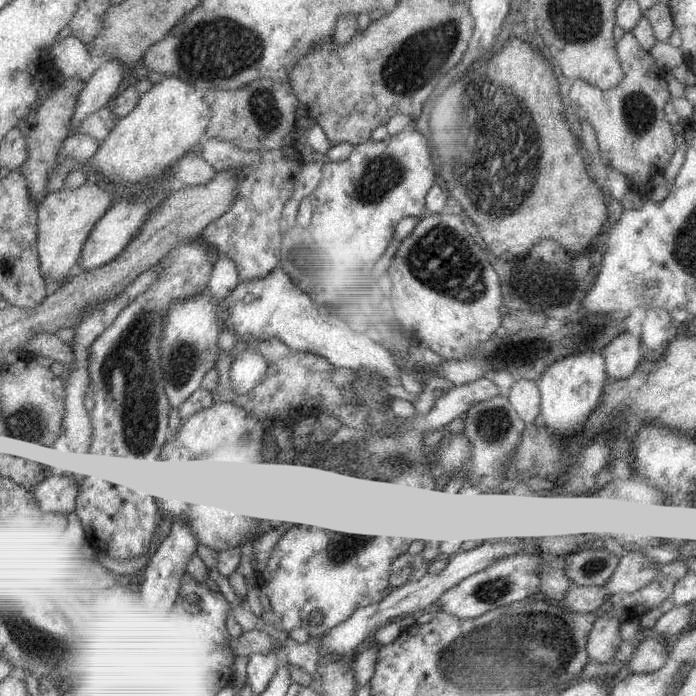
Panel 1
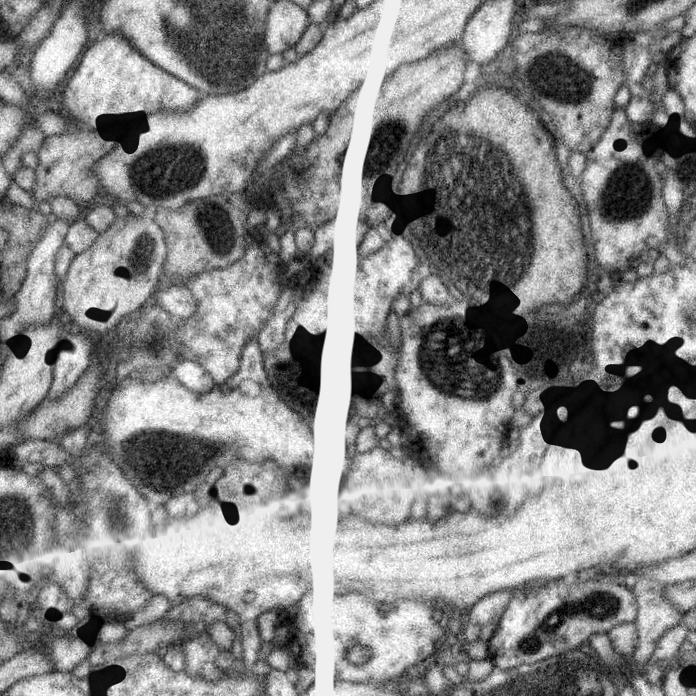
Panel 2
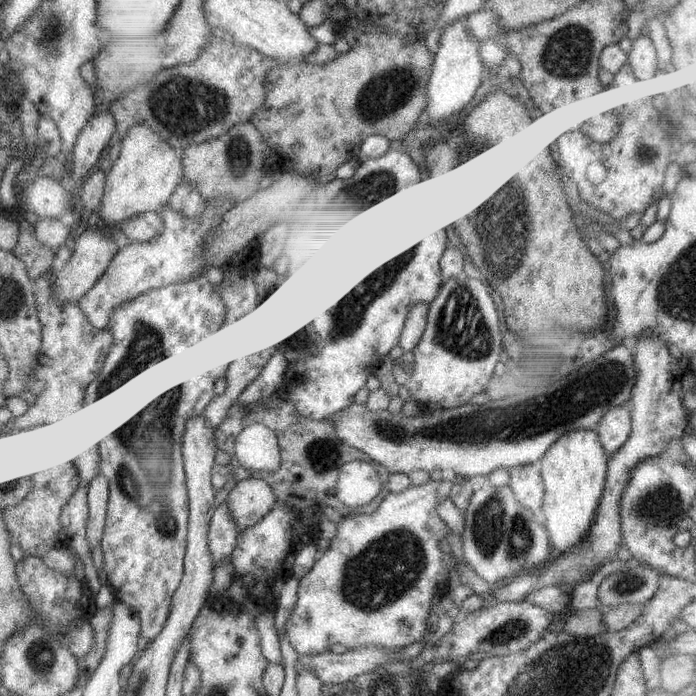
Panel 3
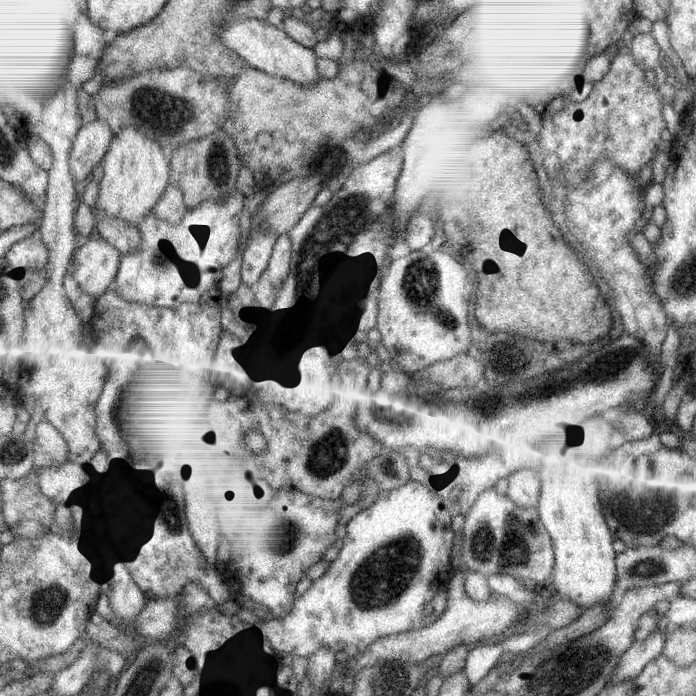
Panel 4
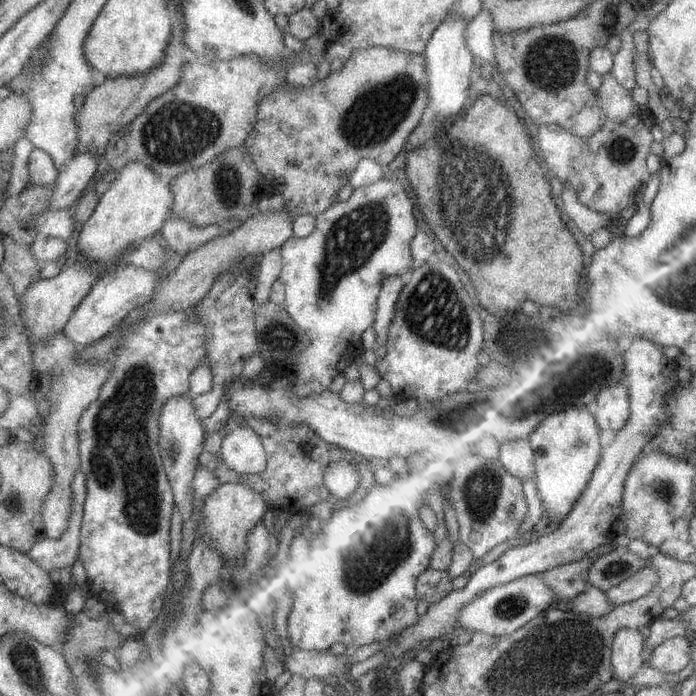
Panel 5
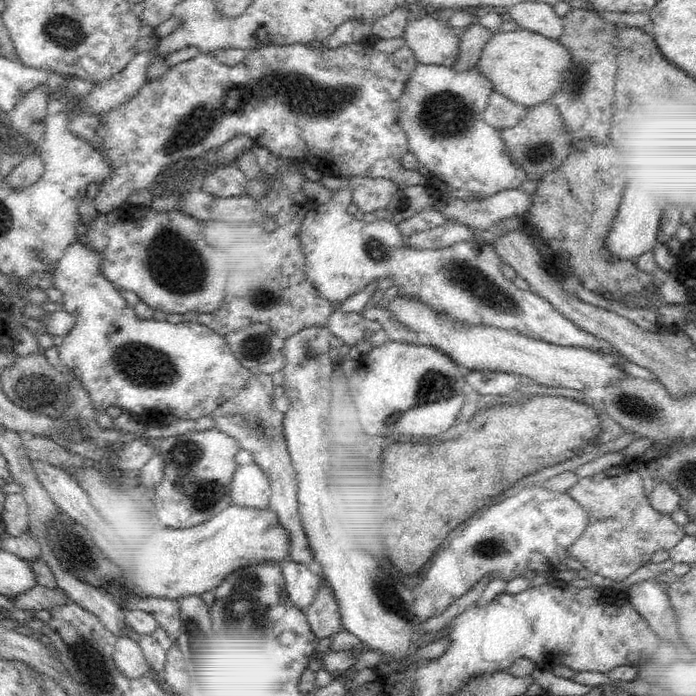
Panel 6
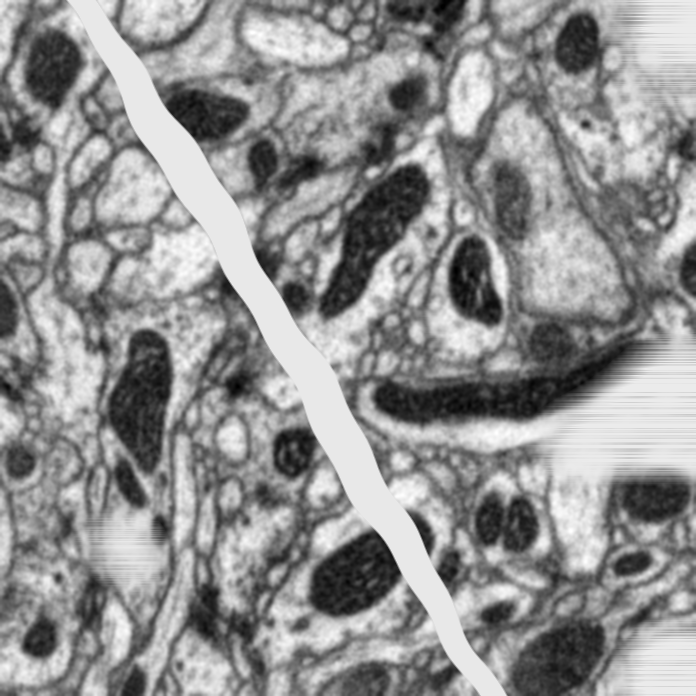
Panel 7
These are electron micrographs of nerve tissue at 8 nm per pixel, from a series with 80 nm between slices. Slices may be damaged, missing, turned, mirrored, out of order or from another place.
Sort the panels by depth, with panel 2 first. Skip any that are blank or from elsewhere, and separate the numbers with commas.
2, 1, 5, 3, 7, 4, 6

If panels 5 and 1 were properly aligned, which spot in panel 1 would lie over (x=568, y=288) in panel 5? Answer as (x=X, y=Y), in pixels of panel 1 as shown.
(x=592, y=244)

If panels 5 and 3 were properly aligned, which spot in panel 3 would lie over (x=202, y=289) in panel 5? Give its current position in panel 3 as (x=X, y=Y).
(x=210, y=266)

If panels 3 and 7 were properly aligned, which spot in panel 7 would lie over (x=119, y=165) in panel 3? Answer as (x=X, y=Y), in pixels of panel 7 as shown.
(x=113, y=187)

